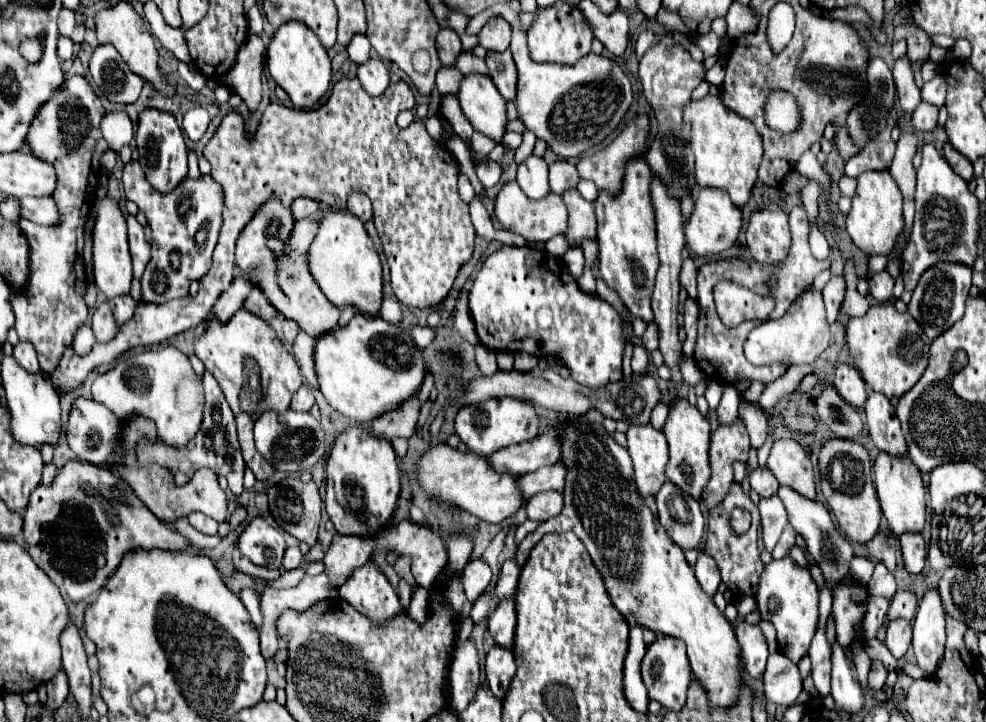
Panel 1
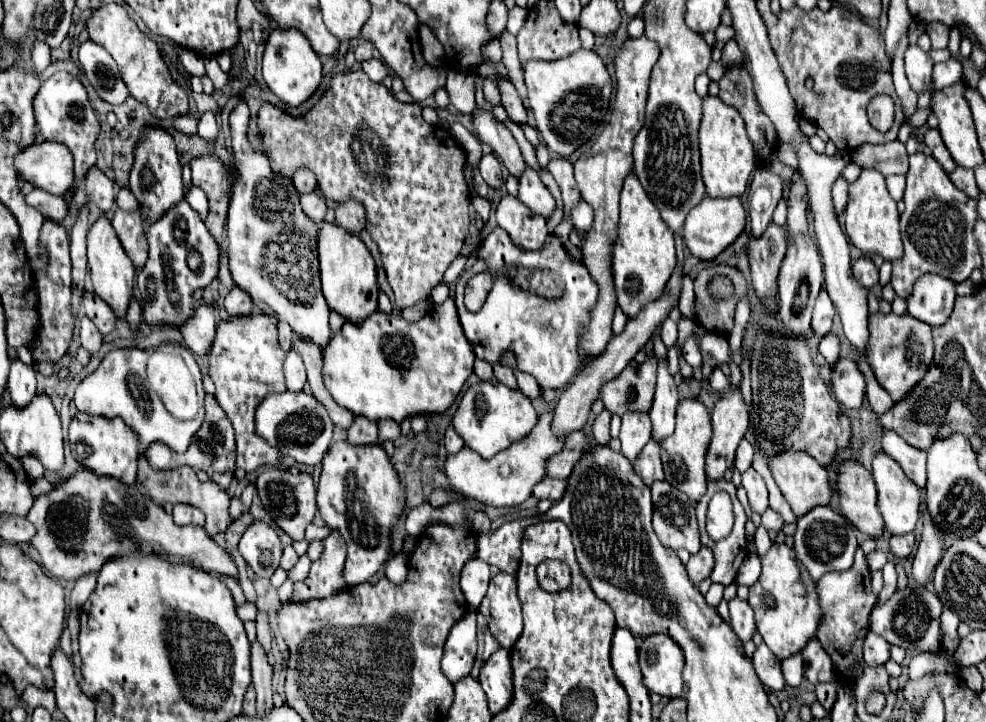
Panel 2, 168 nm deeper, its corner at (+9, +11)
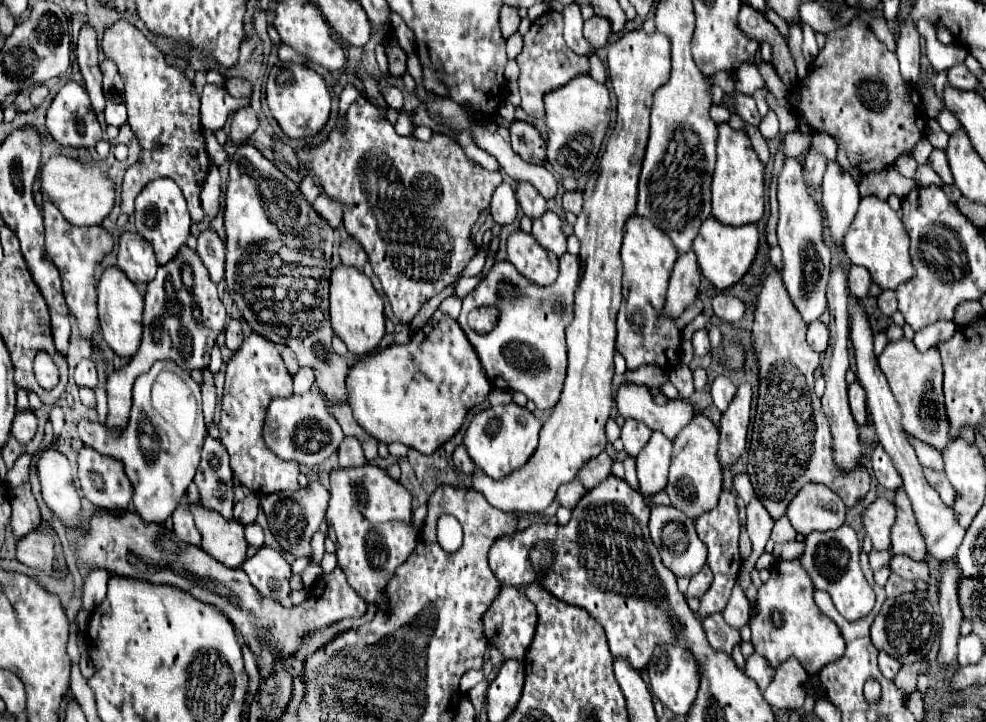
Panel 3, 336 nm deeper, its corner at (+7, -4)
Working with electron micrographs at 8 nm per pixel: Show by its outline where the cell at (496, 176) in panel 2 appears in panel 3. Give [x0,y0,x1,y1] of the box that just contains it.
[490,183,518,225]

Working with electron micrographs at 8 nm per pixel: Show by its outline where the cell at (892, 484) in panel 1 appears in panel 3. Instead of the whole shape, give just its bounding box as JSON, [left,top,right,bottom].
[892,489,928,561]

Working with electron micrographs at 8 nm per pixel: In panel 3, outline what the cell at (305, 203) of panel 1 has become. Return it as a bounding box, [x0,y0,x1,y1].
[300,177,320,203]

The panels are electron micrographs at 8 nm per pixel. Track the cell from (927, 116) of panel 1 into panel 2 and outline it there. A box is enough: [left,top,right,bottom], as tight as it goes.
[904,46,932,96]

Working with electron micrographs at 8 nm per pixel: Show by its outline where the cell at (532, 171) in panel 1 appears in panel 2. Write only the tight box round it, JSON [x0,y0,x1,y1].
[518,166,556,218]

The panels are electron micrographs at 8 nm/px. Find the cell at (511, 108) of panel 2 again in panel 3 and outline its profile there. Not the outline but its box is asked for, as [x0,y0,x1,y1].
[510,121,546,165]

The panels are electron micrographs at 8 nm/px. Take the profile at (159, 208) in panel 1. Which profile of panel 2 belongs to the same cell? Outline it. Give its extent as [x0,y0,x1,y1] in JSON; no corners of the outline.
[136,200,218,326]

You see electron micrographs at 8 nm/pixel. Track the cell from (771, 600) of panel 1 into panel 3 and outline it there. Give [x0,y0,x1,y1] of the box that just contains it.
[750,557,844,675]

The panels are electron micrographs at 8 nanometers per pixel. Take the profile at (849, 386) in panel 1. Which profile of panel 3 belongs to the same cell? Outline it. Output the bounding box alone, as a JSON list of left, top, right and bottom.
[848,381,868,425]

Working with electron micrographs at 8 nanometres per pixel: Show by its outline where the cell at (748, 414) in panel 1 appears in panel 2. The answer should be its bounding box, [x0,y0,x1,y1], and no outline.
[736,438,754,472]

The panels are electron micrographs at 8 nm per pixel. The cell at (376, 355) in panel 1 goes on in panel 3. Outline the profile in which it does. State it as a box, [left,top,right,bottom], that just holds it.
[348,311,492,455]

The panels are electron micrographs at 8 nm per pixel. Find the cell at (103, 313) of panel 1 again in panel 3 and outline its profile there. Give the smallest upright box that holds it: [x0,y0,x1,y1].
[74,359,98,389]

